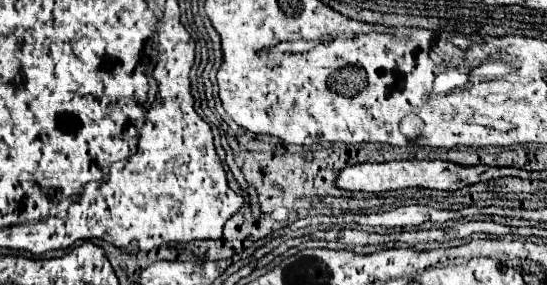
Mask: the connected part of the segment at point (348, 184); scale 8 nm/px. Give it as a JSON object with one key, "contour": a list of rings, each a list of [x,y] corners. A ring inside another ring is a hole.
{"contour":[[[390,161],[390,163],[358,163],[340,171],[336,185],[340,189],[350,191],[366,191],[366,193],[380,193],[380,191],[394,191],[404,187],[428,187],[428,189],[444,189],[456,191],[466,185],[486,181],[488,167],[486,165],[458,165],[450,161]]]}

